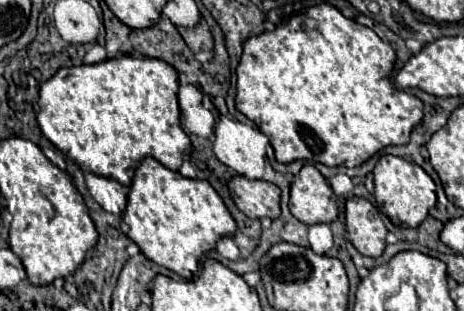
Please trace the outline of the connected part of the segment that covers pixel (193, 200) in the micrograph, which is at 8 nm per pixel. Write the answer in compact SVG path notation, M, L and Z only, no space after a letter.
M153 157L143 159L135 171L131 191L127 197L127 209L123 213L123 221L129 227L129 239L139 245L141 253L147 259L151 259L153 263L157 263L161 267L167 267L169 271L181 275L183 279L195 279L199 275L201 257L205 253L213 251L221 237L235 235L235 219L231 219L231 213L227 211L223 199L209 185L209 181L187 179L179 171L171 171L171 169L163 167Z

